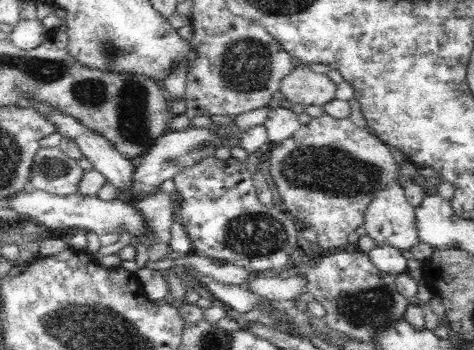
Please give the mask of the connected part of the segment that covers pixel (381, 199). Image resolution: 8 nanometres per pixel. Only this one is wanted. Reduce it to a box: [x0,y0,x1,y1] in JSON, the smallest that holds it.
[365,185,420,250]

